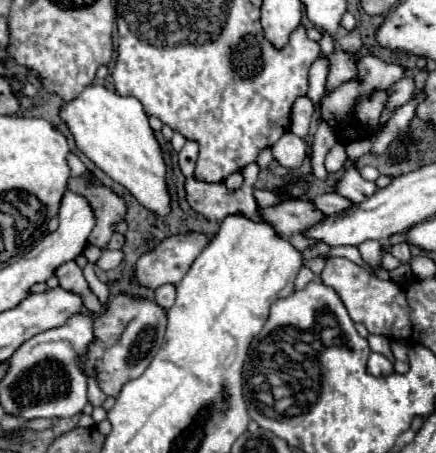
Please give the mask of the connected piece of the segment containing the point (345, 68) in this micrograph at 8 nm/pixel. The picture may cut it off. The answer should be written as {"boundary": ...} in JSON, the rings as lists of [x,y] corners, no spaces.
{"boundary":[[[334,50],[326,56],[328,60],[328,78],[326,78],[326,92],[334,92],[340,84],[350,82],[358,76],[358,56],[348,54],[342,50]]]}

